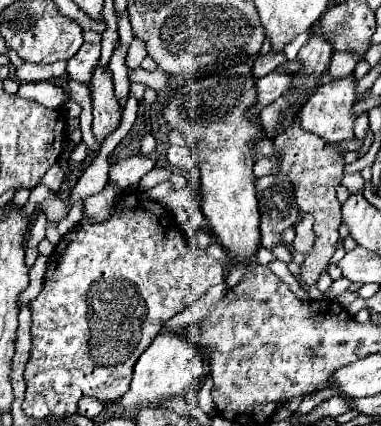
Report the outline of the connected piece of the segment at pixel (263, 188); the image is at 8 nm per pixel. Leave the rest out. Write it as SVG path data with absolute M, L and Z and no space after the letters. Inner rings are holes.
M268 175L256 181L258 209L260 209L260 235L262 247L272 249L282 241L282 233L296 227L300 211L296 207L294 187L286 175Z

